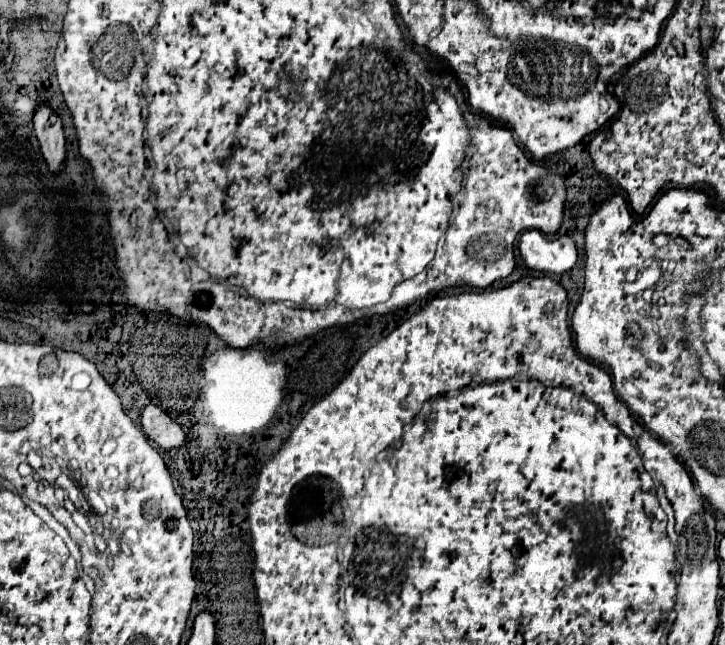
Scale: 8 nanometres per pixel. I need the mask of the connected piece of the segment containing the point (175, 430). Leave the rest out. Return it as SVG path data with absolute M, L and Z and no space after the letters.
M146 406L142 412L142 430L162 450L178 450L186 444L186 432L158 406Z

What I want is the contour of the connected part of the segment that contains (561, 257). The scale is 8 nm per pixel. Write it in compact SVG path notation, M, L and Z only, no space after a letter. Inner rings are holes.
M536 230L522 234L520 254L530 268L552 274L564 274L572 270L578 260L578 250L570 236L550 242Z

